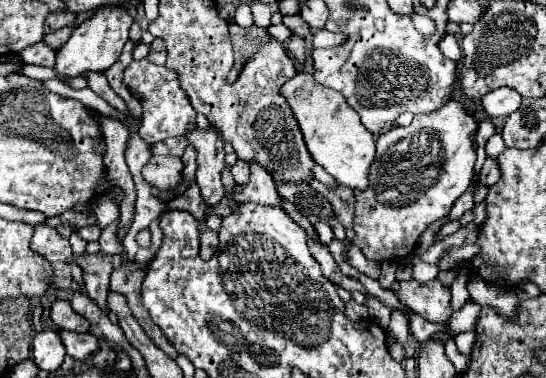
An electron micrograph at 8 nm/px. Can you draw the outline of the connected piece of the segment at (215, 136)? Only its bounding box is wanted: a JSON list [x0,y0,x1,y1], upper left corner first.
[187,129,225,205]

